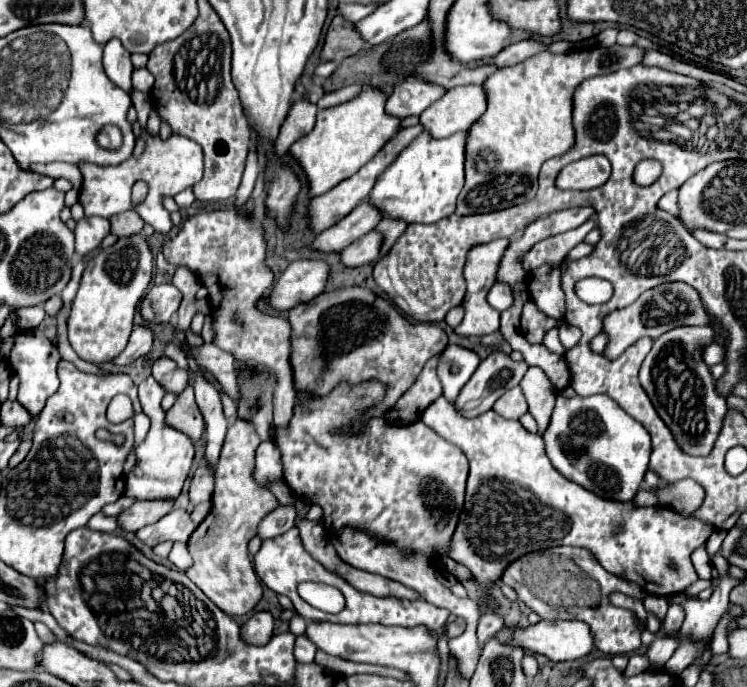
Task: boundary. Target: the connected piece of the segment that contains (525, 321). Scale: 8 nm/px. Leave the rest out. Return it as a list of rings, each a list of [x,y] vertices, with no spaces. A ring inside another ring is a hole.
[[[528,299],[522,307],[522,317],[520,317],[520,325],[524,331],[524,337],[530,343],[540,343],[544,333],[548,329],[552,329],[556,325],[556,319],[550,319],[546,313],[542,313],[532,299]]]

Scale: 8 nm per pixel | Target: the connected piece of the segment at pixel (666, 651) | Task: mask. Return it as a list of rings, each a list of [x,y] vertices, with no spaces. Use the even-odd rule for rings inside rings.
[[[668,639],[668,641],[654,641],[648,649],[648,659],[650,663],[666,663],[672,653],[678,649],[680,643],[676,643],[676,639]]]

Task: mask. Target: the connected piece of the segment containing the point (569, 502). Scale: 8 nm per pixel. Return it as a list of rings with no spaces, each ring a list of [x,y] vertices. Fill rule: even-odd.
[[[442,395],[422,411],[422,421],[432,427],[442,439],[460,447],[470,461],[466,503],[450,545],[450,559],[466,565],[472,571],[474,579],[484,587],[492,587],[498,581],[498,575],[500,571],[504,571],[506,563],[512,563],[514,559],[530,551],[540,551],[554,545],[574,545],[588,549],[606,571],[626,581],[638,583],[644,593],[652,595],[668,597],[684,593],[684,589],[698,579],[690,555],[694,549],[704,545],[708,535],[714,531],[712,527],[684,517],[664,505],[634,509],[630,503],[612,503],[608,499],[598,499],[594,493],[564,479],[550,465],[540,435],[528,433],[520,425],[520,421],[504,419],[494,409],[468,419],[456,409],[454,401],[448,401]],[[668,563],[674,563],[674,569],[670,569]]]

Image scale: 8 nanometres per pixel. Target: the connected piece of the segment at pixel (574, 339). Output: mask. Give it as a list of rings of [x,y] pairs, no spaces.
[[[564,323],[560,327],[560,343],[564,345],[564,349],[572,349],[578,343],[580,335],[582,335],[582,331],[578,331],[578,327],[572,327],[568,323]]]

